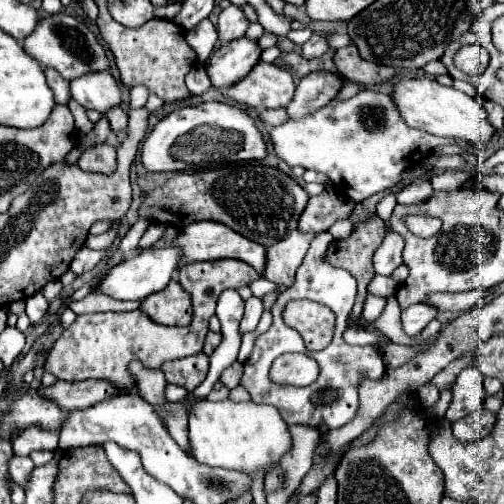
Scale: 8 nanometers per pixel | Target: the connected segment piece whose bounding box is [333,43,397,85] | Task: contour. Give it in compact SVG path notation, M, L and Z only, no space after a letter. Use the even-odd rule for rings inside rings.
M349 43L343 49L337 49L333 55L333 63L337 65L337 69L343 77L347 77L349 81L363 83L363 85L385 83L385 81L397 77L397 71L391 67L377 65L371 61L363 61L353 43Z

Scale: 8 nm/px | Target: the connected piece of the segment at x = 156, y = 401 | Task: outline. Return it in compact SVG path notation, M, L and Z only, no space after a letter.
M139 361L129 365L133 377L137 379L137 387L141 397L151 405L165 405L165 377L161 371L149 371Z

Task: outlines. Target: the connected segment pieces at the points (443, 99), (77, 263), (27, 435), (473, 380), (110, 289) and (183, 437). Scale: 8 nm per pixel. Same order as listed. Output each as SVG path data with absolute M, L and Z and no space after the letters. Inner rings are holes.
M431 77L401 79L395 85L395 91L391 97L409 127L423 129L431 135L467 141L467 143L475 145L477 149L487 147L487 143L497 135L497 129L489 123L489 115L479 99L473 99L467 93L457 91L455 87L443 87Z
M87 245L81 247L81 249L77 251L73 263L71 263L71 271L73 271L75 275L81 275L81 273L85 273L85 271L95 269L95 265L97 265L101 259L107 257L107 251L109 251L109 249L95 251L95 249L89 249Z
M41 425L27 427L17 439L13 439L13 453L15 455L29 455L35 449L53 451L57 449L59 433L53 429L43 429Z
M467 367L457 377L457 391L453 389L453 399L447 409L447 419L451 423L467 417L469 413L481 409L485 401L485 389L483 389L483 375L475 367Z
M147 249L143 253L131 255L123 259L119 265L111 267L95 287L95 293L103 293L117 301L141 301L151 293L157 293L167 287L167 283L173 279L173 273L177 271L177 261L181 257L179 249Z
M171 403L165 407L165 411L161 413L171 437L177 441L177 445L181 449L185 449L185 453L189 453L189 431L187 431L187 417L185 417L185 409L179 403Z

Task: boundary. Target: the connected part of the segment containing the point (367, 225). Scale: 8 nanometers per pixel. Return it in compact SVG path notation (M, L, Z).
M373 213L369 219L355 223L355 225L353 225L353 231L351 231L351 235L349 235L347 239L343 239L343 241L333 241L333 243L329 245L329 249L327 249L327 261L329 261L331 265L335 265L335 267L347 269L347 271L357 279L357 285L359 285L357 303L353 305L353 313L351 313L351 319L353 319L353 321L349 321L349 327L357 327L355 317L359 317L361 311L363 311L363 303L365 303L365 297L367 297L367 285L369 285L369 281L371 281L373 275L375 275L371 257L373 257L375 249L381 245L383 235L385 235L383 219L381 219L377 213Z

